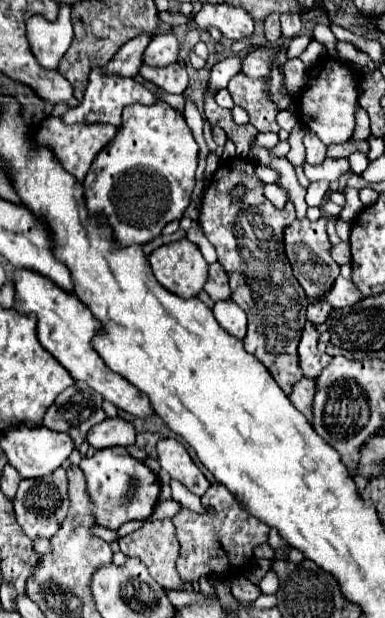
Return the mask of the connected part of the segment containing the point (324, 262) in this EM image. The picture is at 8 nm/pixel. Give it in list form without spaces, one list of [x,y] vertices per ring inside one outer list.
[[[321,217],[319,221],[295,221],[291,227],[287,227],[285,231],[285,251],[287,251],[287,259],[291,261],[291,267],[295,271],[295,277],[299,279],[299,285],[305,289],[307,297],[311,301],[321,299],[323,295],[327,295],[335,283],[335,279],[339,277],[339,265],[333,261],[329,249],[329,237],[327,237],[327,221]]]

